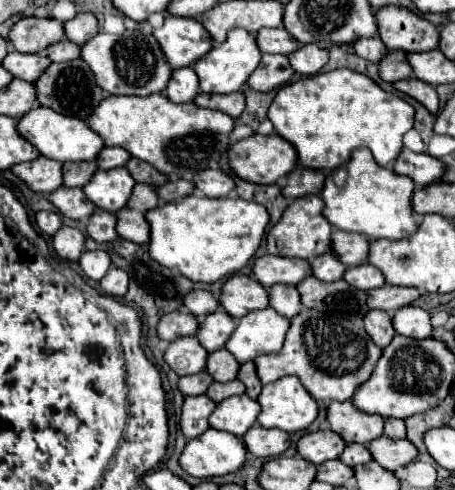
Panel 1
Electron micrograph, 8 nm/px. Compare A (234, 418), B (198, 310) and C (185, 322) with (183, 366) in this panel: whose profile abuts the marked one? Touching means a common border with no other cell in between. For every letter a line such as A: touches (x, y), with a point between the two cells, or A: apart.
A: apart
B: apart
C: touches (182, 336)

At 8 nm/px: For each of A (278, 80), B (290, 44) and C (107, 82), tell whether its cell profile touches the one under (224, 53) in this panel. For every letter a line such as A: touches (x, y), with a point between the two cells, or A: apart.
A: touches (254, 68)
B: touches (256, 44)
C: apart

